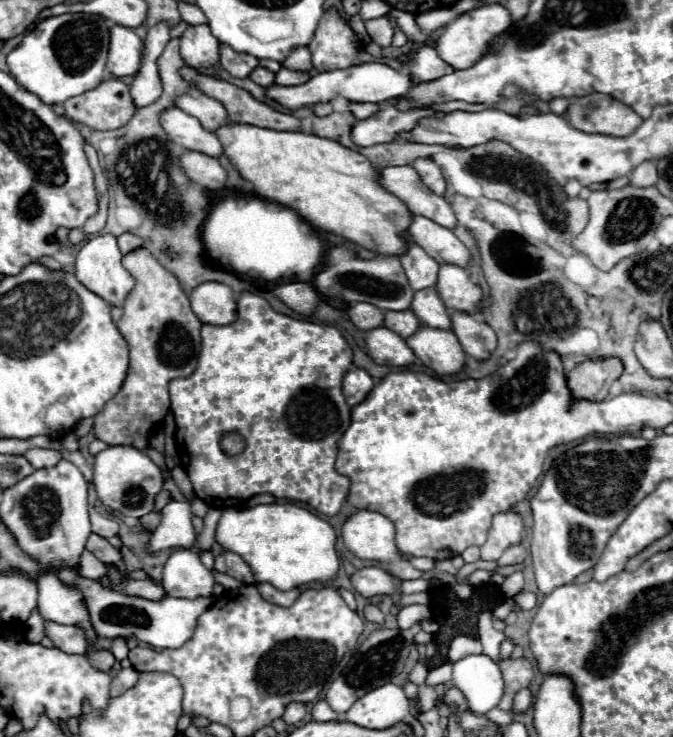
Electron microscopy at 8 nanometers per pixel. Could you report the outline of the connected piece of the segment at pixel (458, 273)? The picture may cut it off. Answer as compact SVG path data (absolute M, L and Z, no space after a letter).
M440 265L436 293L444 301L444 305L452 311L478 311L478 303L482 299L482 289L474 285L468 273L456 265Z

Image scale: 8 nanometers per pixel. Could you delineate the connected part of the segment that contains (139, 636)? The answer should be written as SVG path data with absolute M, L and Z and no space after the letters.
M60 571L60 579L64 583L76 585L84 597L86 607L90 611L90 621L94 631L104 639L136 639L140 643L146 643L154 649L178 649L182 647L196 629L198 617L212 605L214 599L176 599L176 597L162 597L160 601L150 601L142 597L130 597L124 593L118 593L110 587L104 587L100 581L92 581L80 575L74 575L70 571Z

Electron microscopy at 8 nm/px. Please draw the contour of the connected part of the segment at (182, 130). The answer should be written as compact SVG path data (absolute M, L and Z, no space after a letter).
M170 107L160 115L160 125L168 139L182 149L200 151L212 157L222 155L222 145L212 131L206 131L196 117L186 115L178 107Z

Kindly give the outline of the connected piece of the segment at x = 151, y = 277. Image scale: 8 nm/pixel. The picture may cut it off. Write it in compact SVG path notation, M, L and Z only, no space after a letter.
M148 249L132 251L122 263L136 283L124 303L122 323L118 321L118 329L130 347L130 369L118 395L94 417L94 437L108 445L132 445L144 451L150 447L150 431L170 413L170 381L186 379L198 367L202 323L194 315L180 281L166 271Z

